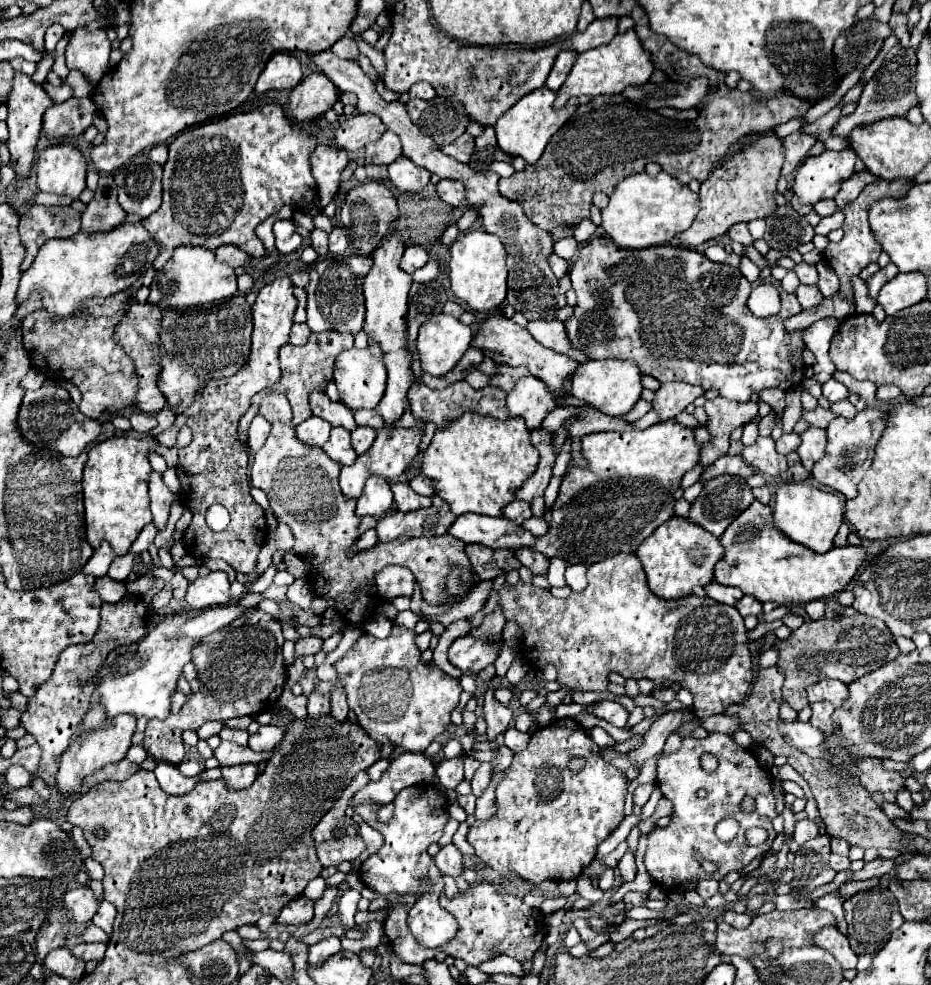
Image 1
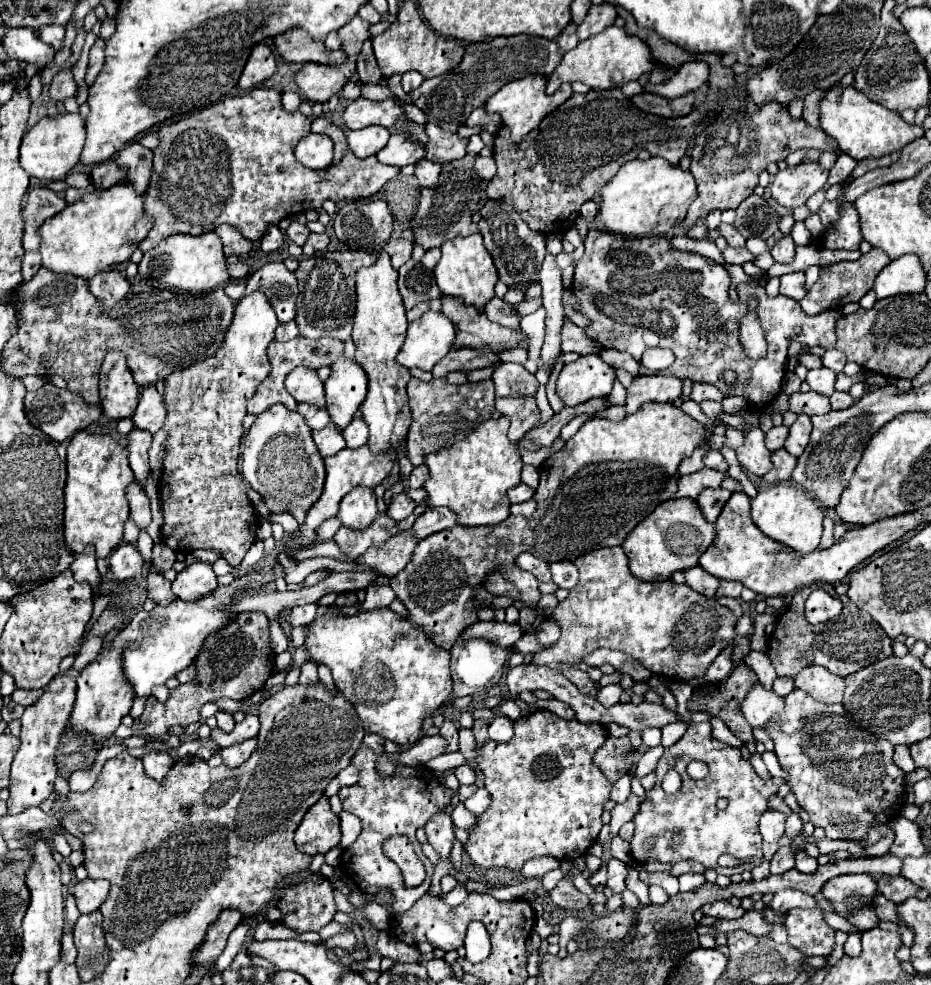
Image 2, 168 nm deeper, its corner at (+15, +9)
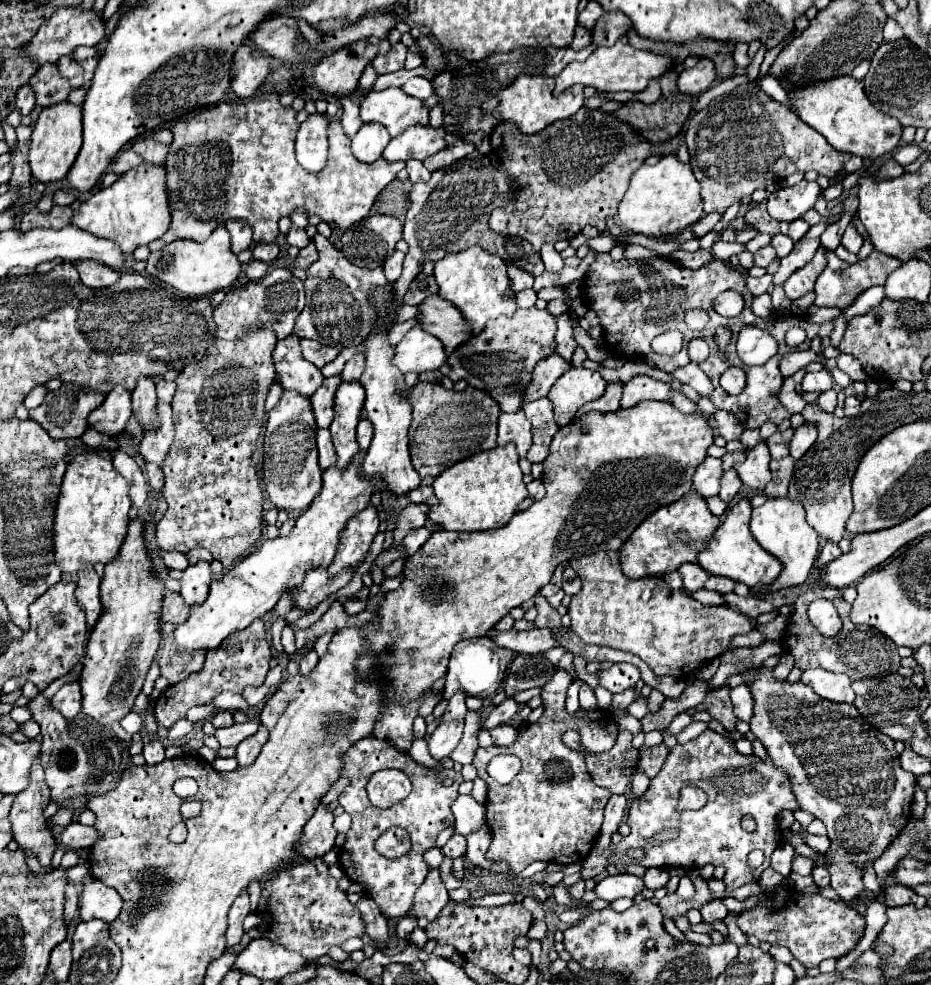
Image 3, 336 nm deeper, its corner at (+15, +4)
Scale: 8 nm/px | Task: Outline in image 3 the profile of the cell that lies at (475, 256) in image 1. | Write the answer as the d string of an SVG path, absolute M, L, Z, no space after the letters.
M470 247L458 253L448 253L444 259L436 261L434 277L438 283L438 295L462 309L464 317L472 325L474 335L484 329L488 319L496 319L498 315L510 317L512 311L516 311L514 297L506 297L506 291L510 287L506 263L498 255L492 255L482 247Z

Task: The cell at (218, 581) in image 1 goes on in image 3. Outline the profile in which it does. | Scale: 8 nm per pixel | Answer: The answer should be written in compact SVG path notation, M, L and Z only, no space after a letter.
M198 561L196 565L190 565L180 579L180 595L186 601L186 605L204 603L208 597L210 583L212 583L210 563Z

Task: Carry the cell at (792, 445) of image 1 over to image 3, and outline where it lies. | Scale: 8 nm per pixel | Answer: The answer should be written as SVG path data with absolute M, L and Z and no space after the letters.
M794 429L776 431L772 437L768 437L768 439L766 439L772 459L782 459L782 457L786 457L786 455L788 455L788 445L790 445L792 433L794 433Z

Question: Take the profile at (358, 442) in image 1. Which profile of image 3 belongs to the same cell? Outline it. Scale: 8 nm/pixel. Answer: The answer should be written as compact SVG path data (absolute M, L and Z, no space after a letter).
M362 419L362 421L358 423L356 439L358 439L360 449L362 449L362 451L366 451L366 449L368 449L368 445L370 445L370 439L372 439L372 423L370 423L370 421Z

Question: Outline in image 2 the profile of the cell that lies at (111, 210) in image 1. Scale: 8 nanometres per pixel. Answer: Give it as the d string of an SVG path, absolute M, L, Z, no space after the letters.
M108 160L104 164L96 164L90 178L98 188L110 188L112 184L124 180L124 168L120 168L116 160Z

